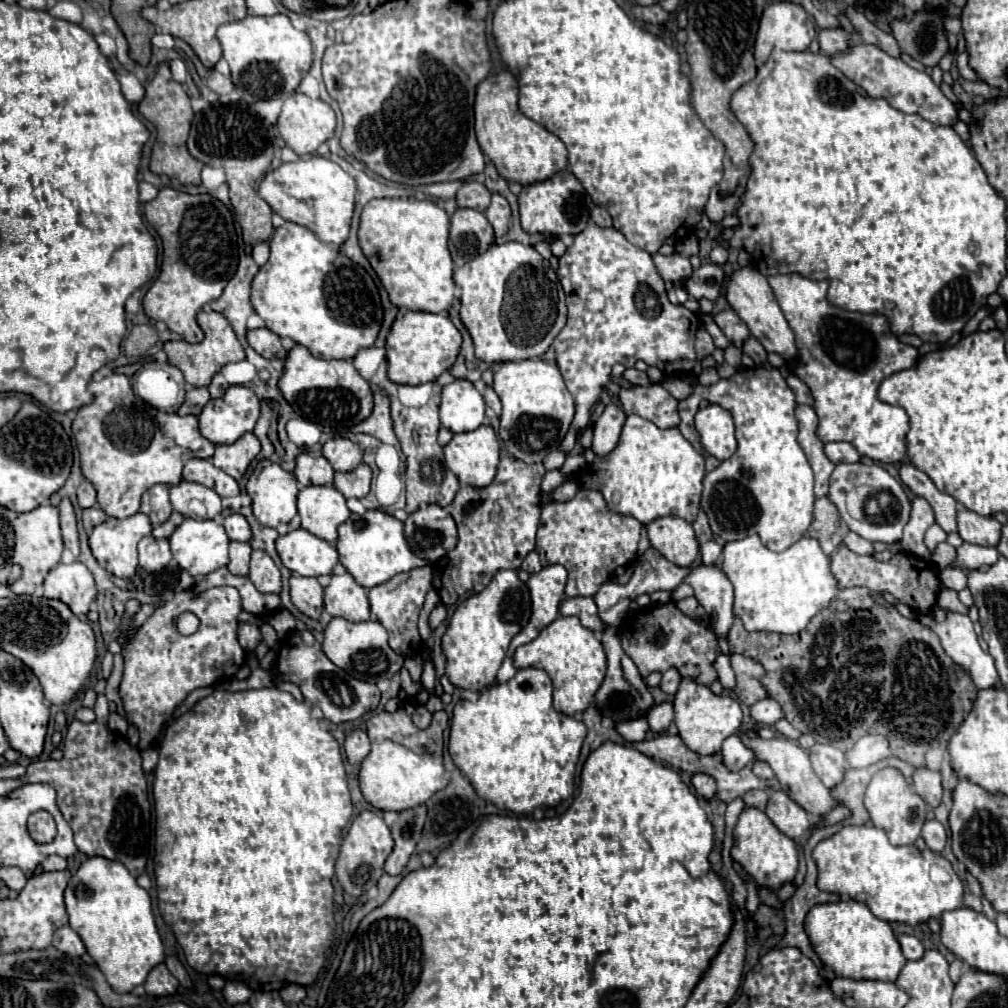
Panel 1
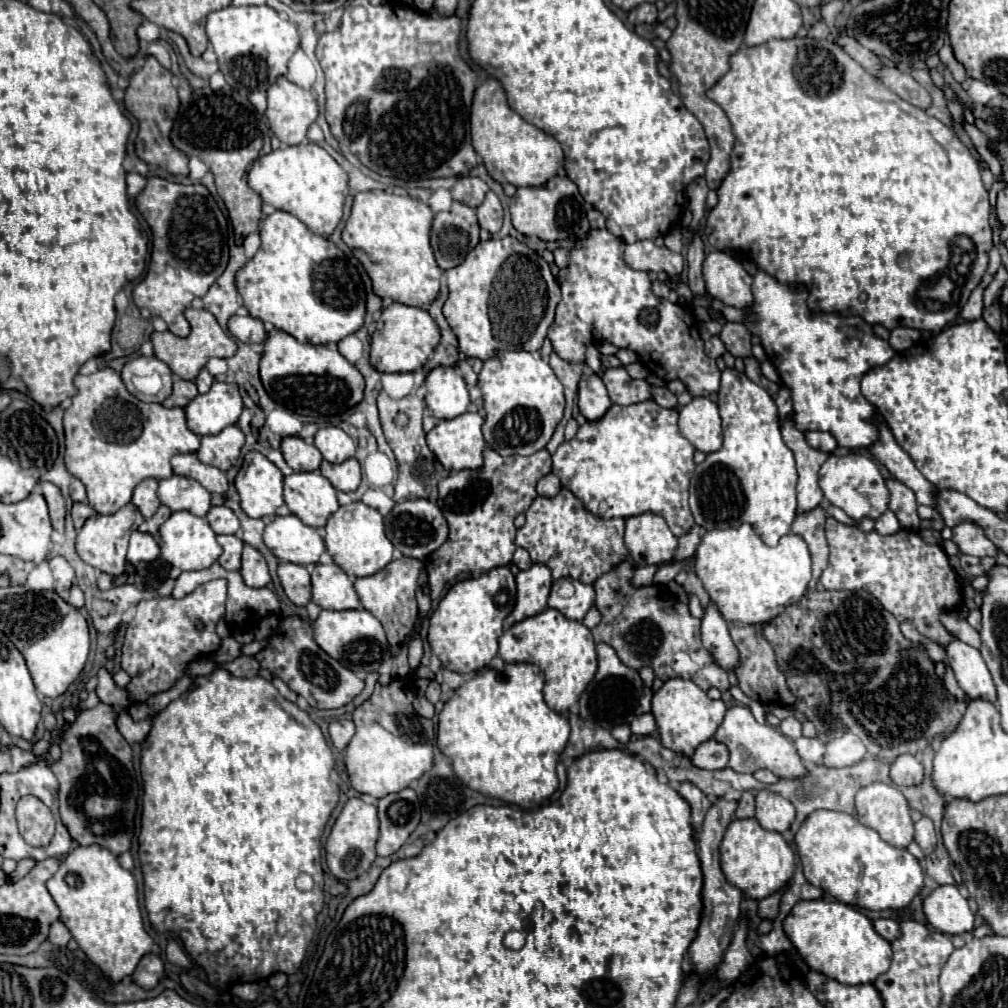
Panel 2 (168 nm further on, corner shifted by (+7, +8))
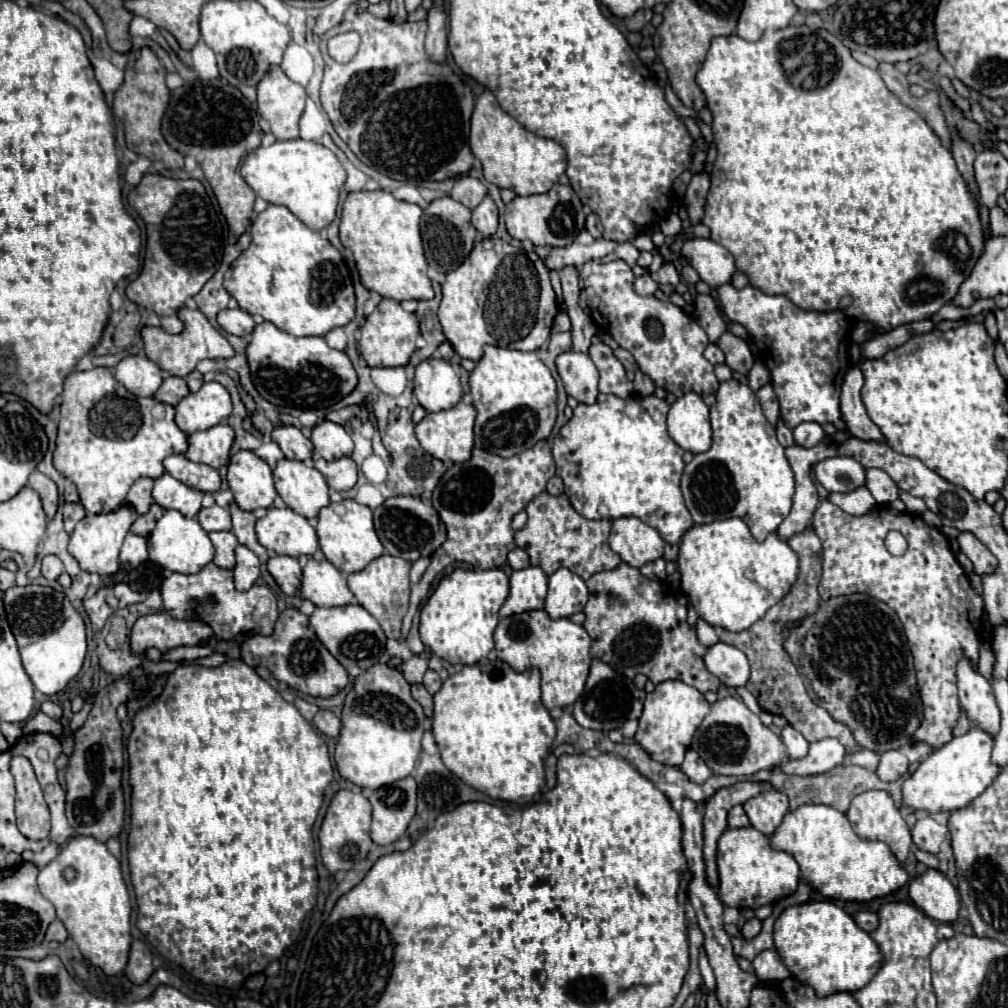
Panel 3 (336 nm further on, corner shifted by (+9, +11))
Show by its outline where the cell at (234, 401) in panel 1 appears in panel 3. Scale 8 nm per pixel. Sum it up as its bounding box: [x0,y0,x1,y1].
[176,383,232,435]

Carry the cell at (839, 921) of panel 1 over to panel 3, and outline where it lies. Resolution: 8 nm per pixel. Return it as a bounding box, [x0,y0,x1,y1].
[774,901,884,995]

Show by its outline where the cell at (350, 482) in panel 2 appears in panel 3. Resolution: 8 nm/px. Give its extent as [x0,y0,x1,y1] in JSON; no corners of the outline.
[314,457,358,491]

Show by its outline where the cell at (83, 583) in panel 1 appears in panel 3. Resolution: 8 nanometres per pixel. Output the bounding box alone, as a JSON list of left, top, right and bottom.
[42,555,64,581]

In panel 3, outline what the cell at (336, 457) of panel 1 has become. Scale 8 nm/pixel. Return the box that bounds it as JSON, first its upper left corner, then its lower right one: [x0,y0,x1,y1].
[310,421,354,461]

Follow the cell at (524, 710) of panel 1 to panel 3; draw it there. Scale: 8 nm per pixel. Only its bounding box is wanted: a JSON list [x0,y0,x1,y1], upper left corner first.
[432,661,556,805]

